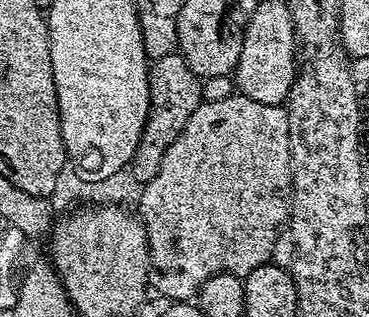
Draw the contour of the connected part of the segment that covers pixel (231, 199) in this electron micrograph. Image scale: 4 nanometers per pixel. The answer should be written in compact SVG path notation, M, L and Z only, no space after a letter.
M241 94L225 101L200 103L177 141L165 149L161 169L153 181L142 184L137 214L147 230L151 253L149 283L164 291L171 301L191 301L211 275L246 277L250 271L271 262L273 241L291 213L291 154L289 117L283 105L263 105Z

